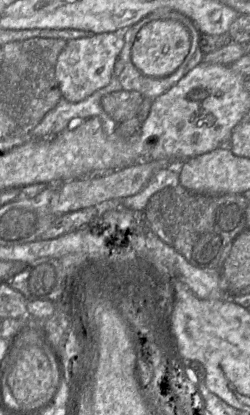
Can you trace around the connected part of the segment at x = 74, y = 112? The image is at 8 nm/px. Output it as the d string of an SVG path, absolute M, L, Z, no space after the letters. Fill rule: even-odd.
M113 76L108 85L97 90L89 97L76 103L64 98L57 103L29 133L31 139L50 139L66 129L73 129L77 124L89 118L98 118L104 132L115 136L118 123L102 108L102 98L112 92L123 90L118 78Z

